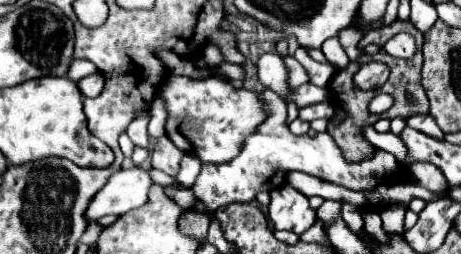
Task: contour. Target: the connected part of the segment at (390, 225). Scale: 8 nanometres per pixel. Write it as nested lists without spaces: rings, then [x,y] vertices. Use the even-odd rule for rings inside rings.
[[[397,203],[397,205],[389,205],[381,211],[383,217],[383,229],[389,233],[403,233],[403,219],[405,219],[405,211],[407,205]],[[395,229],[395,231],[393,231]],[[399,229],[399,231],[397,231]]]

